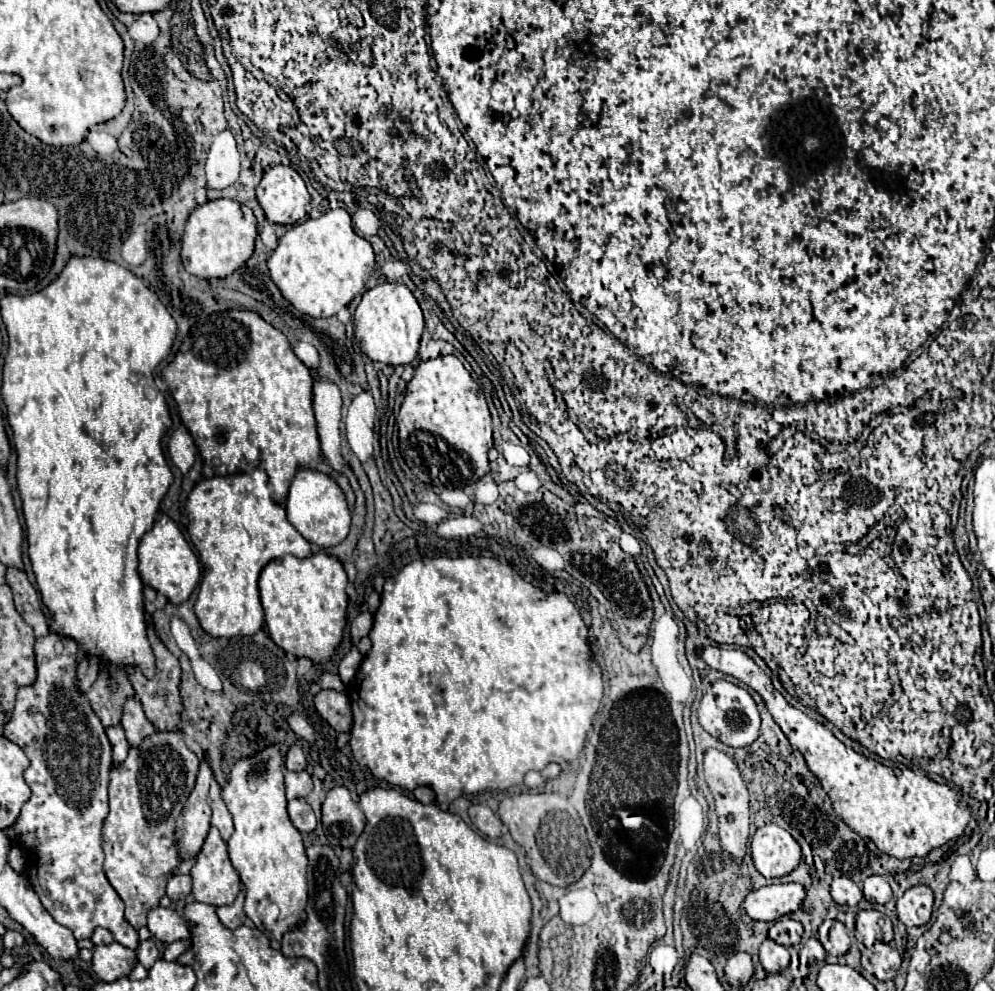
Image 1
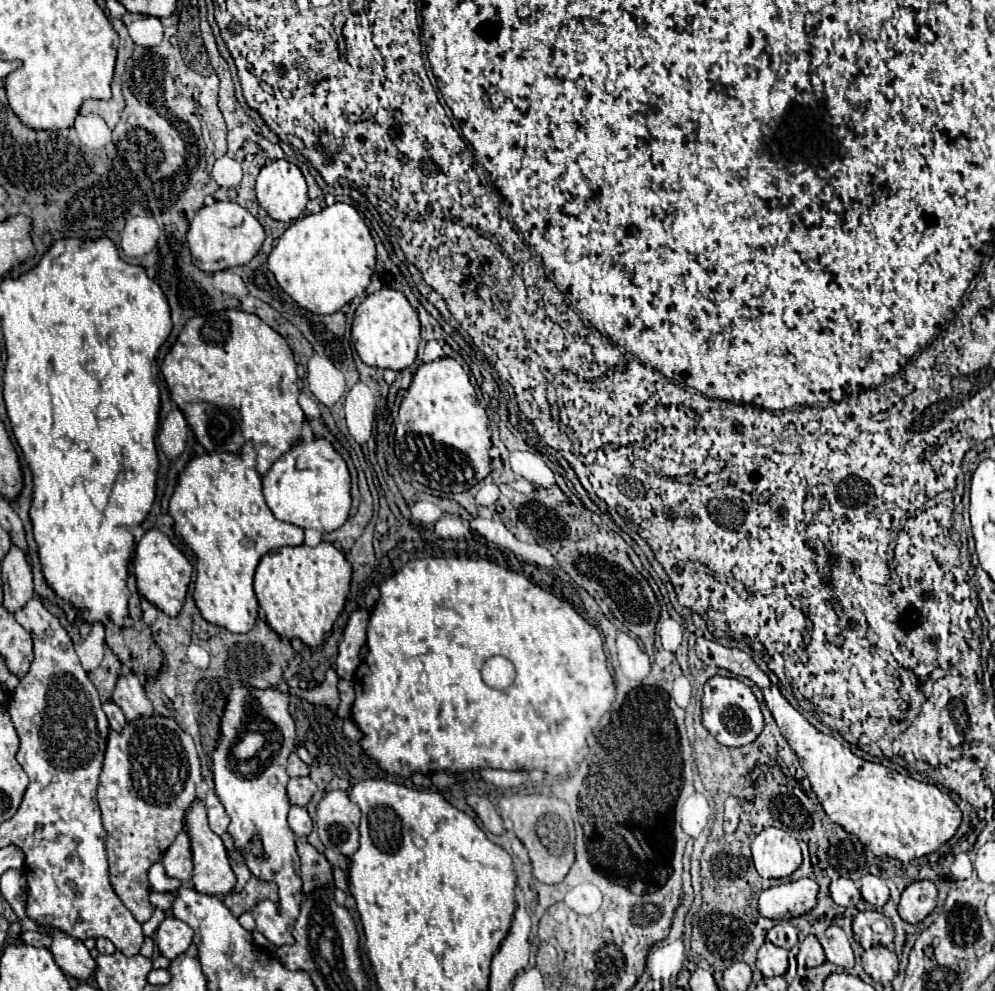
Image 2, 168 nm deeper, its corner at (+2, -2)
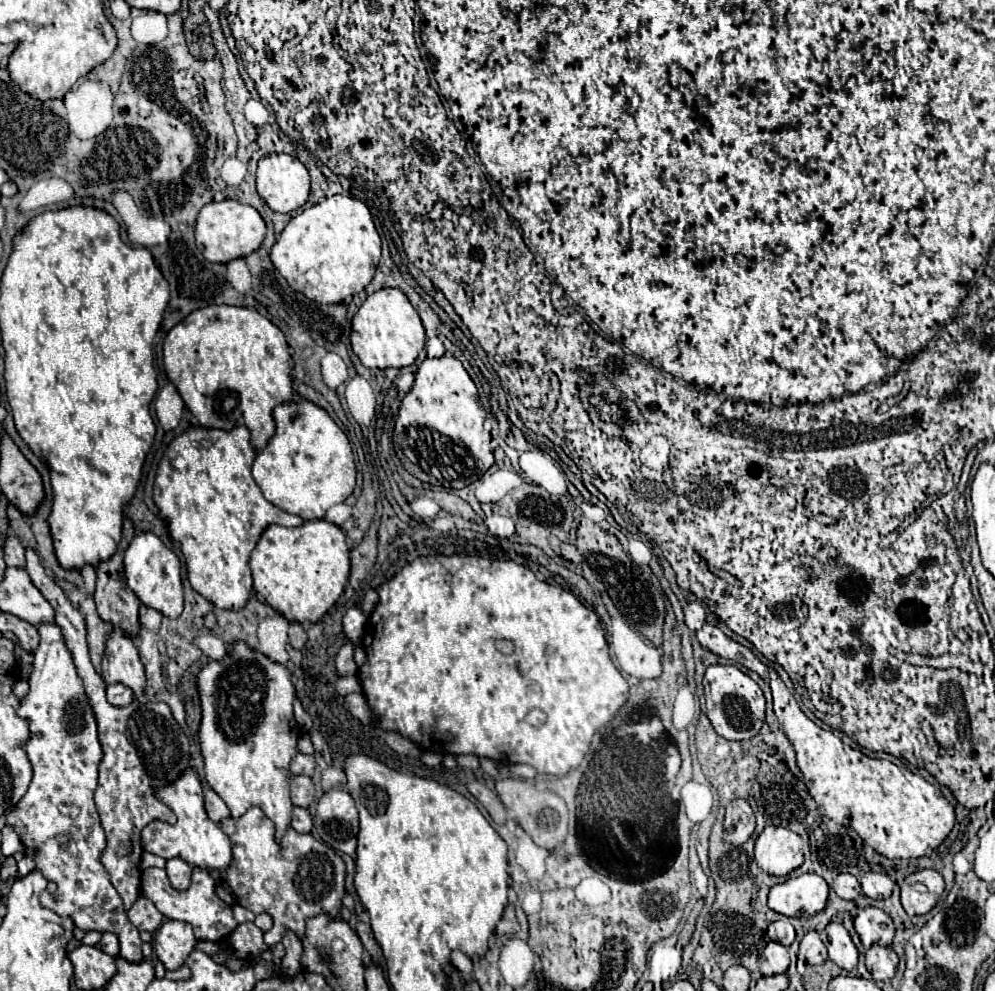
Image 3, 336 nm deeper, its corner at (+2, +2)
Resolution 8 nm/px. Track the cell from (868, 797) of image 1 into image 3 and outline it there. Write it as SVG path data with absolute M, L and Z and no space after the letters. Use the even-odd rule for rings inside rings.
M705 623L697 631L701 647L715 655L735 661L755 671L773 691L773 709L785 729L787 739L795 747L797 765L805 777L805 785L823 815L839 825L851 827L857 835L887 859L911 859L931 855L955 825L955 811L943 797L941 789L925 781L921 775L901 769L887 759L873 759L859 749L845 745L831 729L815 725L797 705L791 691L785 687L773 667L763 665L749 647L729 639L719 627Z

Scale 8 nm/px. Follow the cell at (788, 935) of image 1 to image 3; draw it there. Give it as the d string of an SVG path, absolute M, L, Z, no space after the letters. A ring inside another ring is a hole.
M775 921L775 923L771 923L769 929L767 929L767 933L769 933L769 937L771 937L773 941L785 943L785 945L791 945L793 939L795 939L795 929L793 929L789 923L785 923L785 921Z

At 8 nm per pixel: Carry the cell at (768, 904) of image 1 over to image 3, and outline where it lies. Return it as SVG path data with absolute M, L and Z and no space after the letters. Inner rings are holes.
M805 873L769 891L769 907L787 917L811 917L825 909L829 885L821 875Z

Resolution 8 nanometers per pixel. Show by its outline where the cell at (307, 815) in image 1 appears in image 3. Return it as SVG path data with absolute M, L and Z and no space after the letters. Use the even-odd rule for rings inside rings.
M293 807L293 821L291 827L299 833L309 833L311 831L311 815L303 807Z

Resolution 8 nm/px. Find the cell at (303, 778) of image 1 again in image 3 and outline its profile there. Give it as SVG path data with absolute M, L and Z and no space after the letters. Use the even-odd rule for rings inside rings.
M297 775L291 777L291 801L297 807L309 807L315 795L315 785L311 777L307 775Z

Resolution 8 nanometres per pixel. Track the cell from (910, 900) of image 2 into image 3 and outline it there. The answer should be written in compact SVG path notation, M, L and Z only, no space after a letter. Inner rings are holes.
M935 869L915 871L907 875L901 885L901 905L911 917L925 915L937 905L943 889L945 881L939 871Z

